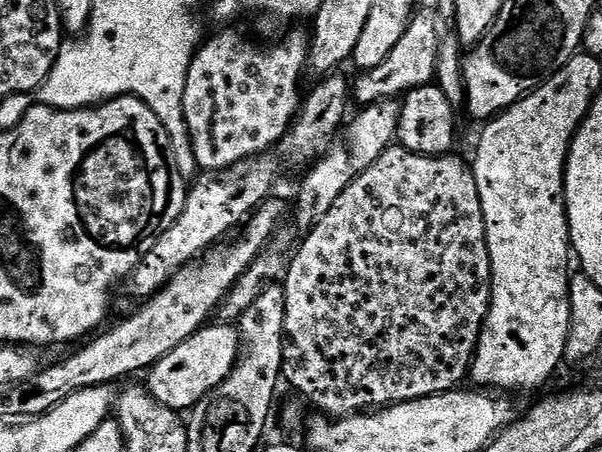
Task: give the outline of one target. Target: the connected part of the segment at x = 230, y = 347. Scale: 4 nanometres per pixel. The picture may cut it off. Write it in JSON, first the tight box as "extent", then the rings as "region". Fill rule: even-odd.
{"extent":[148,324,242,412],"region":[[[230,324],[214,325],[203,326],[191,338],[184,340],[180,348],[168,352],[168,356],[150,367],[148,389],[160,404],[179,412],[190,412],[232,372],[242,351],[239,331]]]}

